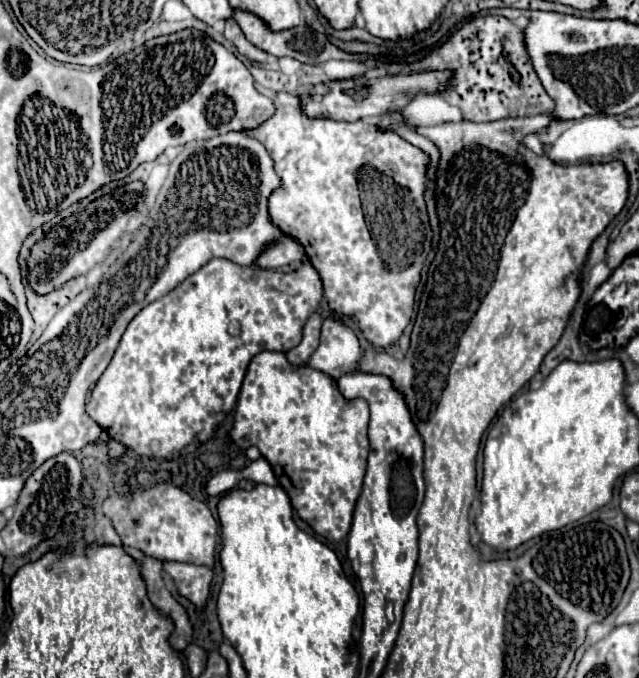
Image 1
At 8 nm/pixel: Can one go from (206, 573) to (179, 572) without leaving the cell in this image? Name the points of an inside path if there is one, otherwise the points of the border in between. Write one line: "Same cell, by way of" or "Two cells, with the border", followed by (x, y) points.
Same cell, by way of (193, 573)

